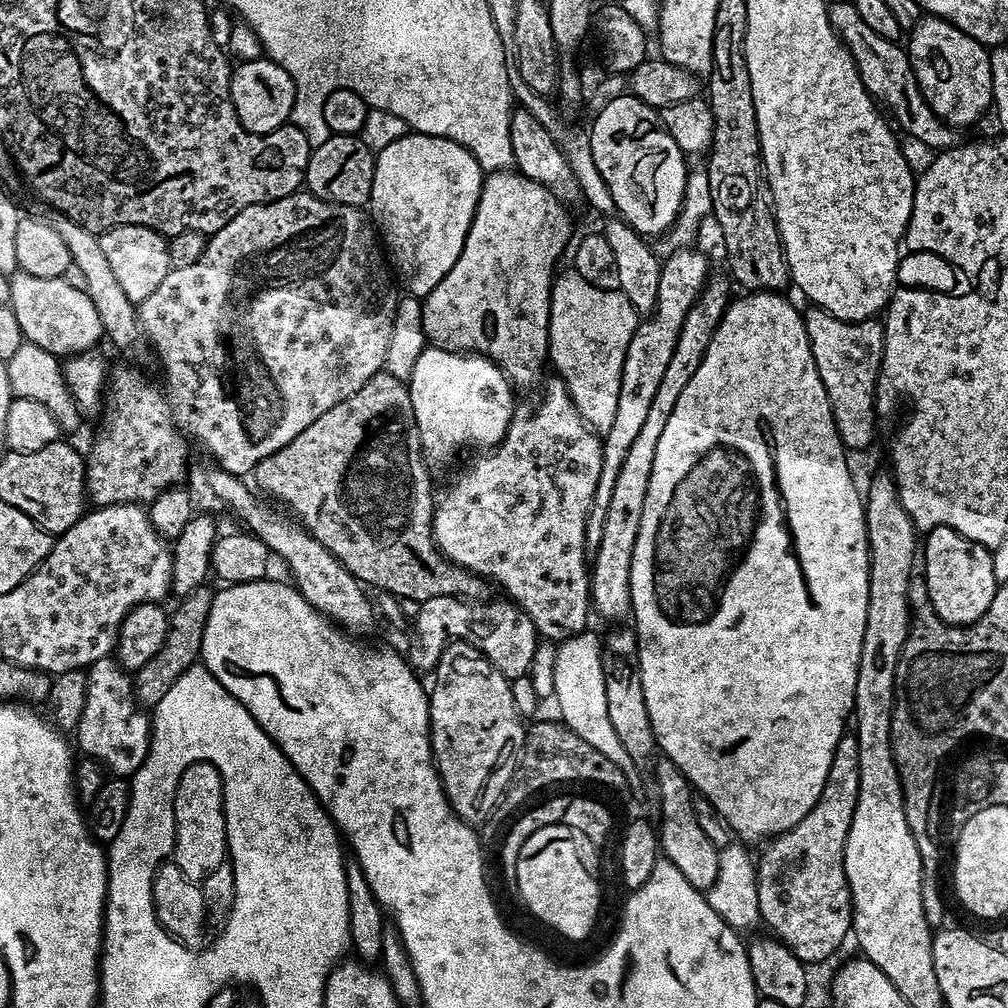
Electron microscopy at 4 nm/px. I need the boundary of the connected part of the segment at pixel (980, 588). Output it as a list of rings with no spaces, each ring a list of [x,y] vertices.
[[[931,528],[922,540],[922,575],[930,602],[948,624],[973,624],[994,602],[997,590],[992,553],[953,528]]]

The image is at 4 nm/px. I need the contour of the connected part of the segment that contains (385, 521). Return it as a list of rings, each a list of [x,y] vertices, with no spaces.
[[[381,370],[372,375],[370,382],[366,382],[366,386],[362,386],[362,390],[358,390],[354,394],[350,394],[350,398],[338,402],[338,406],[330,406],[330,410],[326,410],[326,414],[322,414],[322,418],[318,418],[310,426],[306,426],[306,430],[302,430],[302,434],[298,434],[298,438],[286,442],[286,446],[282,446],[282,450],[274,450],[274,454],[262,458],[262,462],[258,462],[256,467],[254,479],[257,484],[255,487],[261,493],[269,492],[274,499],[289,504],[297,512],[295,515],[298,517],[299,523],[308,529],[309,534],[318,542],[322,542],[322,546],[326,546],[326,550],[330,550],[330,554],[334,554],[334,558],[338,558],[338,562],[342,562],[342,566],[346,566],[346,570],[350,570],[350,574],[354,574],[354,578],[369,589],[389,592],[391,596],[404,602],[407,600],[419,602],[439,596],[457,598],[480,596],[486,587],[485,581],[441,556],[440,549],[436,546],[436,540],[432,537],[434,491],[432,492],[432,480],[428,477],[427,467],[429,468],[429,465],[425,461],[424,450],[421,448],[418,438],[418,426],[414,422],[414,406],[410,406],[408,385],[405,381],[394,378],[387,370]]]

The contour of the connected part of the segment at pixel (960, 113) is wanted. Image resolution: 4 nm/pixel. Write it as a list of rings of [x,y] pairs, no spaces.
[[[925,15],[906,43],[906,51],[924,100],[946,124],[972,124],[992,103],[992,58],[989,49],[955,28],[949,20]]]

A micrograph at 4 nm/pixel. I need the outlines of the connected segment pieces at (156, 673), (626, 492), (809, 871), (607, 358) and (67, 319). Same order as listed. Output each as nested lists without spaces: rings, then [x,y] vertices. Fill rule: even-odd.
[[[208,586],[195,588],[190,594],[179,597],[176,609],[171,609],[168,617],[168,629],[166,630],[166,642],[162,642],[162,650],[146,662],[134,674],[132,688],[136,691],[136,703],[145,709],[155,709],[158,702],[162,702],[162,697],[166,695],[166,690],[174,686],[174,682],[191,664],[197,663],[201,659],[200,651],[202,650],[202,634],[206,630],[206,618],[210,614],[212,605],[213,589]]]
[[[709,279],[694,306],[686,314],[678,346],[674,346],[674,354],[670,357],[670,363],[662,374],[662,383],[659,384],[658,391],[654,393],[654,399],[650,402],[650,411],[646,414],[644,425],[634,437],[634,442],[622,461],[622,470],[618,470],[614,494],[610,497],[610,504],[606,506],[606,524],[602,526],[602,542],[598,542],[590,560],[590,608],[595,615],[597,612],[604,620],[620,622],[623,621],[620,620],[623,616],[627,617],[632,611],[630,590],[632,555],[634,542],[638,538],[638,526],[642,522],[642,506],[646,502],[650,474],[654,470],[654,454],[658,454],[658,438],[662,438],[662,430],[666,430],[666,422],[670,422],[670,414],[674,414],[674,406],[682,390],[686,390],[686,382],[690,382],[690,378],[694,378],[694,370],[702,366],[704,351],[710,342],[712,332],[730,303],[729,281],[725,280]]]
[[[846,734],[834,750],[834,762],[830,766],[830,774],[818,802],[814,802],[814,806],[808,811],[806,818],[798,822],[798,826],[786,830],[780,836],[771,837],[763,845],[764,853],[760,860],[758,856],[758,863],[755,865],[760,919],[765,925],[768,923],[768,928],[772,931],[769,933],[788,947],[805,966],[830,959],[852,932],[852,895],[846,878],[844,847],[858,802],[859,781],[858,742],[855,735]]]
[[[574,270],[561,271],[552,282],[552,297],[550,298],[550,322],[548,323],[548,360],[556,367],[555,375],[563,380],[564,385],[568,388],[570,398],[578,410],[578,414],[583,418],[584,423],[597,434],[603,434],[610,430],[610,425],[614,423],[614,413],[618,411],[618,386],[622,386],[622,362],[626,362],[626,346],[630,346],[630,338],[634,338],[634,330],[638,323],[638,313],[634,306],[630,306],[630,298],[622,294],[619,290],[602,290],[586,278],[582,278]]]
[[[17,270],[10,278],[10,294],[12,295],[12,309],[18,317],[18,326],[22,326],[25,341],[48,351],[57,358],[67,358],[95,349],[96,343],[104,336],[102,318],[98,318],[98,310],[94,302],[82,290],[74,290],[70,282],[63,278],[34,278],[34,274],[26,274]]]

